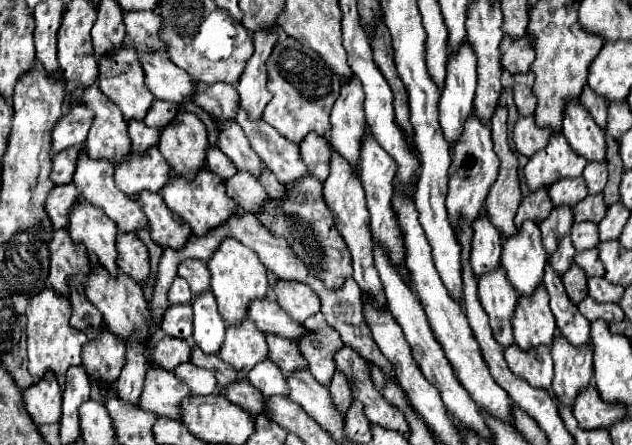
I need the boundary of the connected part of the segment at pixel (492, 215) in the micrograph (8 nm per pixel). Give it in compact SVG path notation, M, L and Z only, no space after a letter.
M499 105L493 119L491 119L491 133L493 133L493 143L495 143L495 153L501 161L499 165L499 175L497 175L497 181L493 183L489 195L487 195L487 201L485 201L485 213L487 213L487 219L495 225L495 229L501 233L501 237L513 237L517 233L515 225L513 225L513 219L515 219L515 213L519 209L519 201L523 199L521 197L521 189L519 189L519 177L517 177L517 155L511 151L509 147L509 141L507 141L507 109L505 105Z

